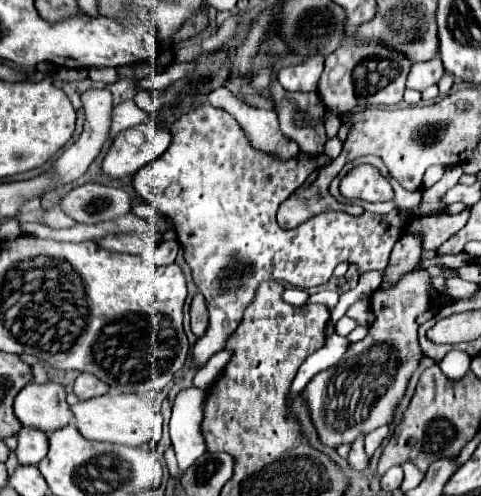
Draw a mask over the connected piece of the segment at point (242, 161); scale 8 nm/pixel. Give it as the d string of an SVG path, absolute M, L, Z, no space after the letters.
M208 102L182 114L170 126L170 134L170 148L146 168L140 168L132 184L140 196L174 222L194 284L206 298L210 326L194 344L196 368L224 348L226 338L236 330L246 306L254 300L260 282L282 280L292 286L312 288L328 282L332 268L340 262L356 264L360 272L386 268L390 250L408 220L412 216L444 214L446 208L440 206L440 198L462 176L460 166L446 168L444 176L424 192L424 204L412 210L392 210L388 216L364 212L358 218L327 211L292 230L282 230L276 222L276 208L318 168L318 156L298 152L290 160L280 160L260 152L252 148L242 126L226 110L218 110Z

